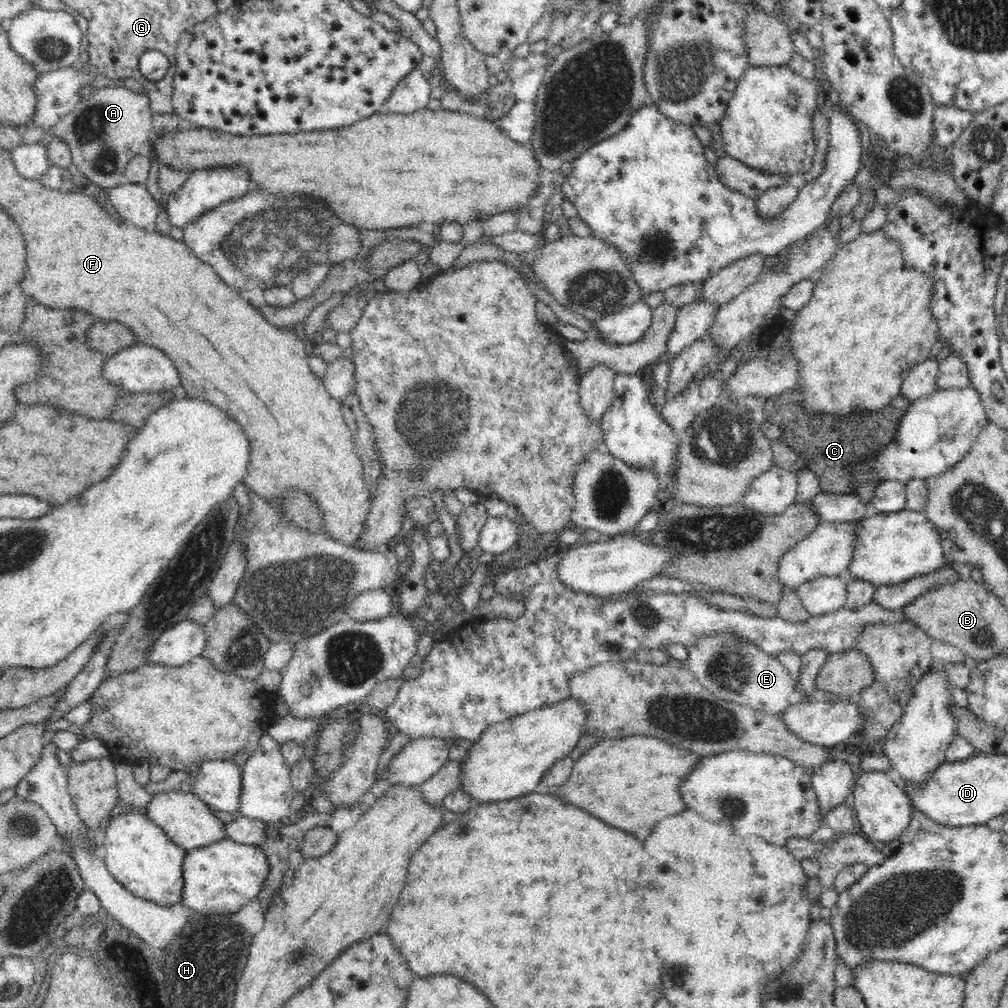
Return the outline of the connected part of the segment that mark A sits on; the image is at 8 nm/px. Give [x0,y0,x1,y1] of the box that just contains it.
[52,86,153,191]

